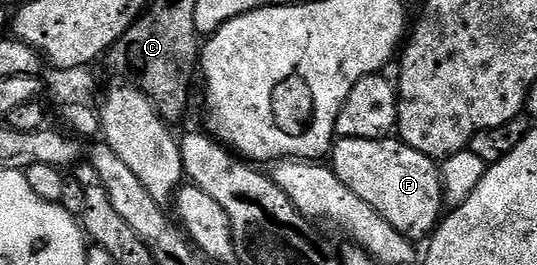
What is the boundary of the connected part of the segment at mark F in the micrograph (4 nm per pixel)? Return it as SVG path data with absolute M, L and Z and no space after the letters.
M399 138L338 139L331 149L331 167L333 173L339 178L339 182L343 182L343 186L347 186L347 190L355 190L355 194L359 194L359 198L363 198L363 202L367 202L367 206L371 206L371 210L379 213L387 223L395 230L399 230L399 234L403 234L408 240L420 242L423 239L422 241L424 241L442 219L443 189L438 161L407 146Z

